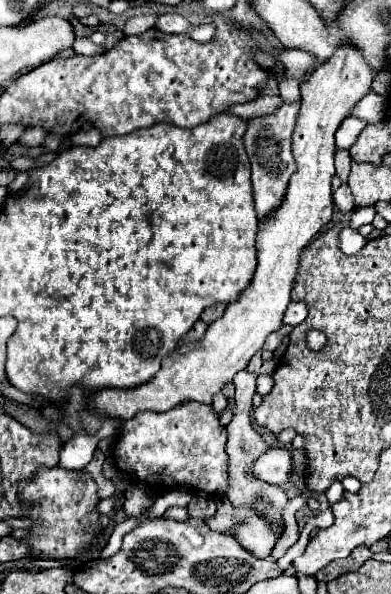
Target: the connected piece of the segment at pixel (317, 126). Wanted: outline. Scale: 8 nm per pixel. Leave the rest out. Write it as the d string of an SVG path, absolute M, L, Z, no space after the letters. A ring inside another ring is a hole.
M345 45L345 47L337 49L335 55L329 61L319 65L313 71L313 75L301 85L301 97L303 97L301 99L301 111L299 111L297 127L295 127L295 133L293 133L293 157L297 161L297 171L289 181L287 195L285 195L283 203L265 221L259 223L257 271L255 271L255 277L253 277L251 285L241 295L241 299L237 303L227 305L225 315L207 327L203 339L199 339L195 343L187 343L183 347L177 347L171 353L171 357L161 363L161 369L155 373L155 377L151 381L147 381L145 385L139 385L137 389L105 389L105 393L97 393L97 397L93 397L93 401L85 401L85 397L81 397L81 389L69 389L69 401L57 401L55 403L57 407L55 407L53 421L73 429L75 433L81 433L83 431L83 423L81 423L83 409L91 411L91 413L119 417L119 419L125 421L125 419L131 419L135 413L141 413L141 411L169 411L183 401L197 401L197 403L211 405L213 397L217 395L217 393L213 393L213 389L223 389L223 385L233 381L235 373L239 373L247 367L251 357L263 347L265 337L281 327L283 313L285 313L287 305L291 303L291 289L293 289L293 283L295 283L295 277L297 277L297 265L299 265L301 251L331 221L331 215L333 215L331 179L335 175L335 165L333 165L335 131L339 129L343 119L349 117L353 107L371 91L371 83L373 83L373 69L367 65L367 61L361 57L361 53L357 49Z

